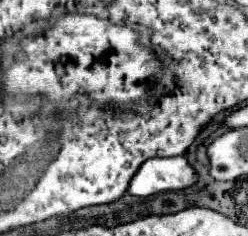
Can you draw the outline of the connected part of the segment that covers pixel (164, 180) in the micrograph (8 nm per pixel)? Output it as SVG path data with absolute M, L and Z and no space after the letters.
M185 156L152 158L132 177L128 191L138 197L148 197L154 193L182 190L196 182L196 173Z

